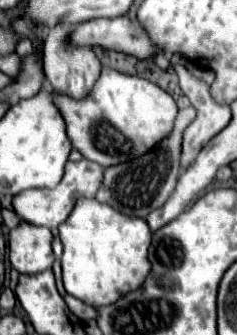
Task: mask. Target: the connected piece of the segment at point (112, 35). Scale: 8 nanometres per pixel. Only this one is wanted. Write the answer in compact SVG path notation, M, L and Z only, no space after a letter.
M127 16L97 18L85 24L77 24L71 32L71 40L79 46L103 46L145 60L151 60L161 52L143 26L131 22Z

